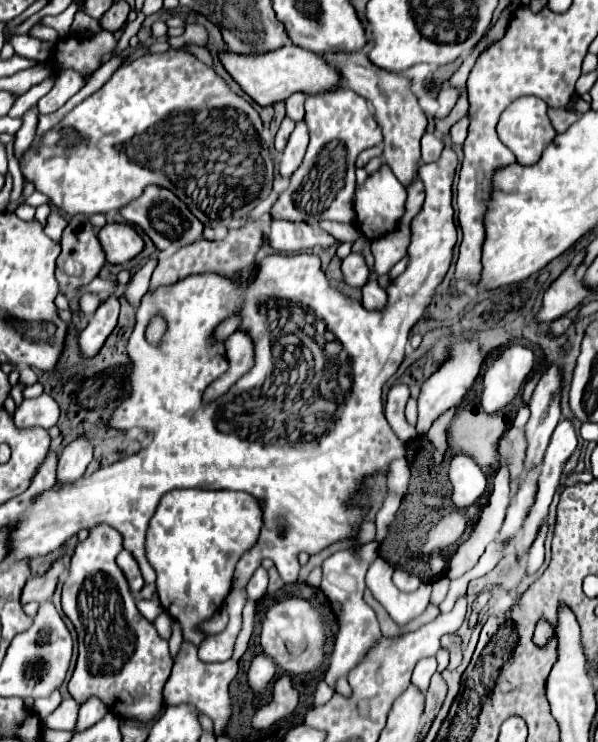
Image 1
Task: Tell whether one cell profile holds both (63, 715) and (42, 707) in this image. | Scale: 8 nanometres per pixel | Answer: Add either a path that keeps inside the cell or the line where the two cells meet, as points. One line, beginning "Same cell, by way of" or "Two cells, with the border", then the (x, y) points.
Two cells, with the border (47, 729), (45, 723), (46, 718), (52, 712), (54, 712), (54, 710), (56, 710), (58, 706), (60, 706), (63, 700)

